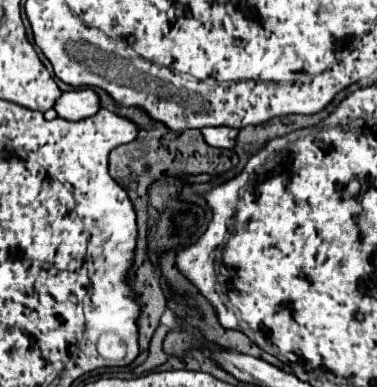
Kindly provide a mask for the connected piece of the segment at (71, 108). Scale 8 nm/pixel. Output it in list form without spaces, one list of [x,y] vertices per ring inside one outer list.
[[[81,89],[81,91],[63,93],[53,109],[61,119],[81,121],[95,115],[101,109],[101,103],[99,103],[99,95],[93,89]]]

